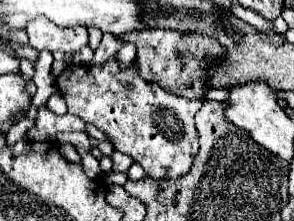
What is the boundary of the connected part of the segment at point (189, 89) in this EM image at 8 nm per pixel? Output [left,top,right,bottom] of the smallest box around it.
[119,29,223,99]

